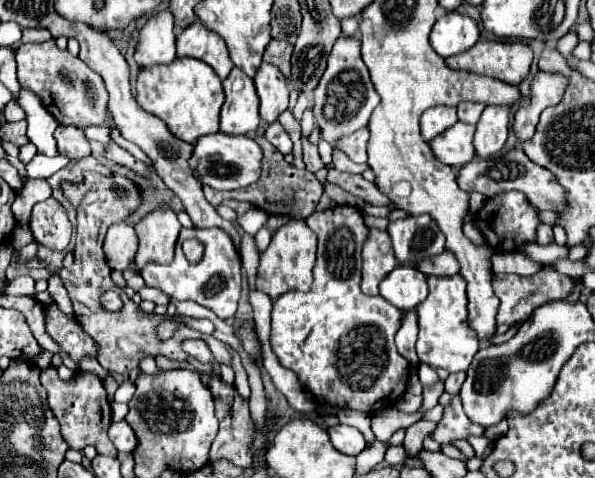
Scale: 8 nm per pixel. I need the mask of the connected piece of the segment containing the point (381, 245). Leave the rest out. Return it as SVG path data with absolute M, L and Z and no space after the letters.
M369 228L369 236L363 244L363 280L361 290L365 294L379 294L379 282L395 268L395 256L391 248L391 238L385 230Z

